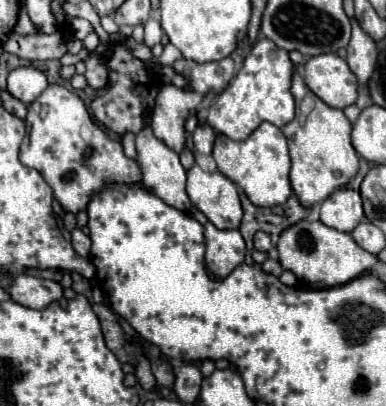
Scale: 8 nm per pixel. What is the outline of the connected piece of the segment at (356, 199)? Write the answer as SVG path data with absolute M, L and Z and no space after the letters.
M338 188L322 202L320 208L320 220L342 232L352 232L362 218L362 198L360 192L352 188Z

